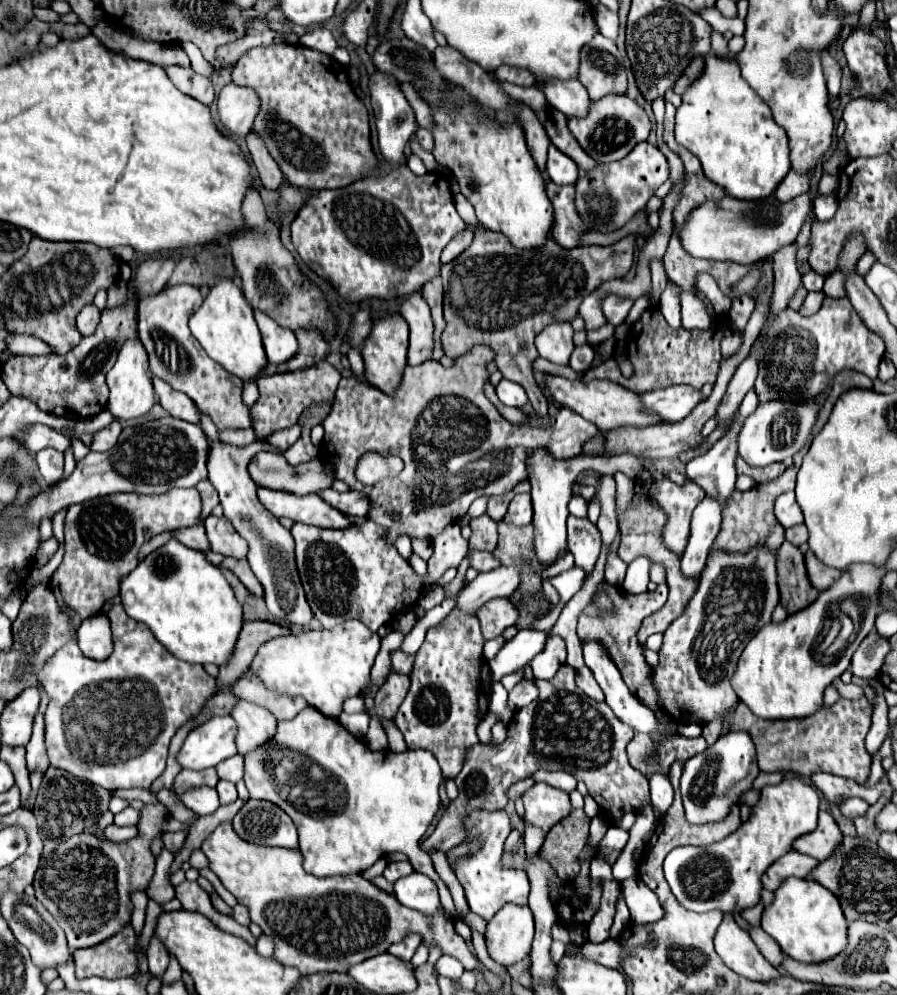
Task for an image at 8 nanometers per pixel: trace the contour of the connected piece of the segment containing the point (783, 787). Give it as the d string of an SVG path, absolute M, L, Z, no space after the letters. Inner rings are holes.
M792 776L776 786L766 786L748 822L720 842L708 846L680 846L664 860L664 874L676 900L694 912L720 910L734 916L760 902L762 874L780 856L792 850L796 838L816 830L820 794L802 778Z

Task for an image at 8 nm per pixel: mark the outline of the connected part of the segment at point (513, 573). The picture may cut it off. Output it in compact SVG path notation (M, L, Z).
M500 566L488 574L478 574L472 582L468 582L456 600L456 608L460 612L468 612L476 616L476 612L492 598L512 596L512 592L520 584L520 572L516 566Z

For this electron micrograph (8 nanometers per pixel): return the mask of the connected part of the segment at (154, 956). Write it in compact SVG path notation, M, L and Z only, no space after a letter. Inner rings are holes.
M152 936L152 940L150 940L150 944L146 948L146 956L148 956L150 972L156 976L162 976L168 968L168 950L156 936Z

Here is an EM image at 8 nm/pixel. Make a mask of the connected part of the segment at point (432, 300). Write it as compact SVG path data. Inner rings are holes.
M440 276L432 278L428 284L424 284L422 288L422 298L426 300L426 304L432 310L432 318L434 318L434 340L436 340L436 350L434 350L434 360L440 360L444 356L442 346L440 346L440 334L444 332L444 316L442 316L442 280Z

